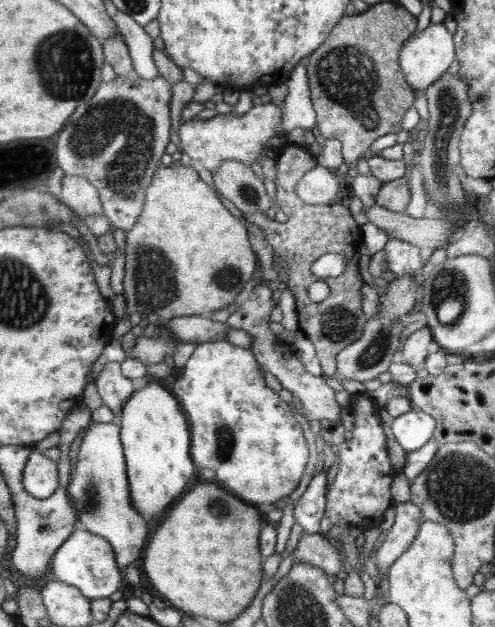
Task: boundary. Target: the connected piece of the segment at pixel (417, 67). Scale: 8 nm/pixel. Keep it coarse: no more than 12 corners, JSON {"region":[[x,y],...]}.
{"region":[[430,23],[399,52],[413,88],[426,90],[455,59],[453,35]]}

